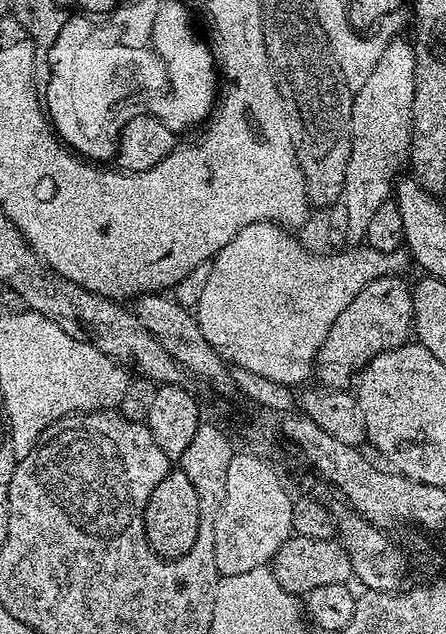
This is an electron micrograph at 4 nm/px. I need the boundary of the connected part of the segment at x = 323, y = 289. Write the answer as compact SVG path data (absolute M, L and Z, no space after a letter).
M270 221L244 227L212 258L196 316L204 339L223 361L256 371L264 379L298 387L306 383L301 381L311 380L314 361L340 311L372 279L405 274L408 257L402 249L376 251L369 247L347 253L330 251L334 253L321 257L309 253L294 237L293 232Z

